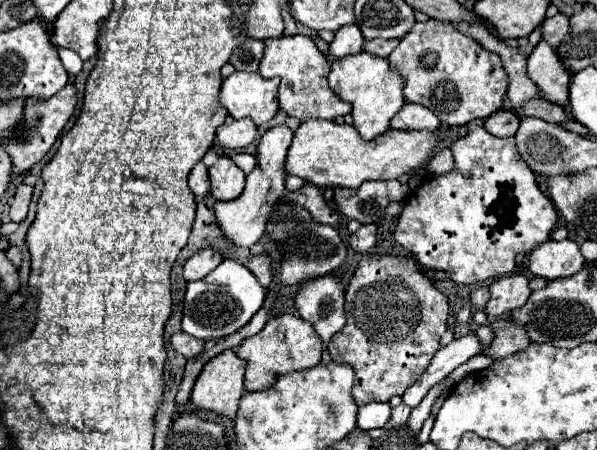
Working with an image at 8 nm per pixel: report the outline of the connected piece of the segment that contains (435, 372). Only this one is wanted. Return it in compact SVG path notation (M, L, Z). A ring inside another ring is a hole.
M472 334L462 336L458 340L452 340L448 346L440 348L434 354L434 358L430 360L430 366L426 368L426 372L410 388L406 388L406 392L402 396L402 402L410 408L418 406L434 384L442 382L454 368L458 368L468 358L472 358L474 354L480 354L480 352L482 352L482 346L478 344L478 338L472 336Z

